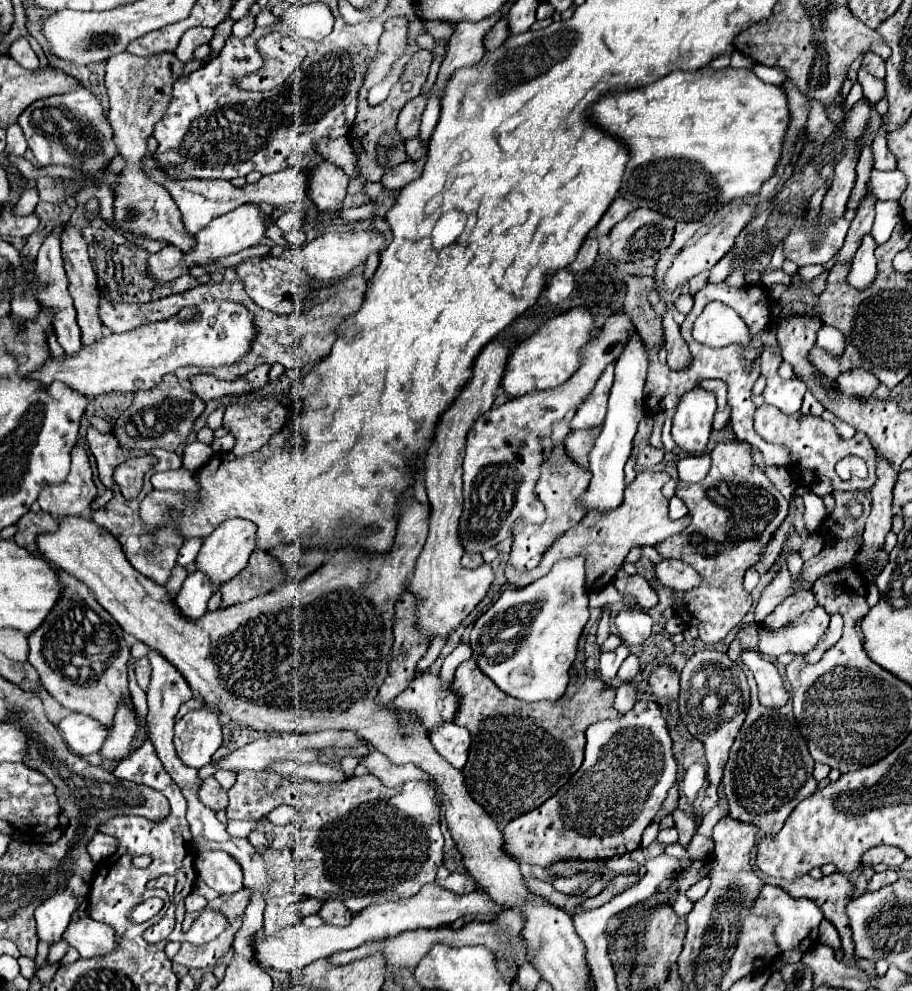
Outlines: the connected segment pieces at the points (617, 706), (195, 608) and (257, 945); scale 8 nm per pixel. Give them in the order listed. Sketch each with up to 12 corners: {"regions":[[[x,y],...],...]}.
{"regions":[[[632,682],[618,688],[614,710],[628,712],[636,704],[636,688]],[[194,570],[176,596],[186,618],[196,620],[206,612],[214,590],[206,574]],[[436,882],[368,906],[348,926],[294,924],[254,936],[262,968],[298,974],[312,960],[504,906]]]}

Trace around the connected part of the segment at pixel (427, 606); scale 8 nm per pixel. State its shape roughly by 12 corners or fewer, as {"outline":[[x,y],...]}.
{"outline":[[504,336],[442,414],[424,456],[430,536],[408,590],[418,626],[448,636],[486,596],[490,564],[460,564],[462,460],[502,384]]}

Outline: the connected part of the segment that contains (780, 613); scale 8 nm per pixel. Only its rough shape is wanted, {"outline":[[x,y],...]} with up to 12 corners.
{"outline":[[812,590],[786,598],[764,622],[780,628],[816,606]]}

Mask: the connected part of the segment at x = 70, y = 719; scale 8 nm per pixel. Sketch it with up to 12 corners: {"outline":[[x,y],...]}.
{"outline":[[68,714],[58,730],[74,754],[100,752],[112,726]]}

